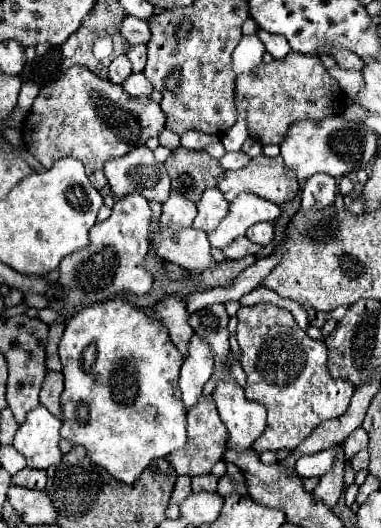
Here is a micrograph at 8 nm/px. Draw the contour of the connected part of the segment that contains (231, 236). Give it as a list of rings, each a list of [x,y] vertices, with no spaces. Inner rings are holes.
[[[241,193],[229,205],[227,217],[217,225],[215,231],[207,233],[213,247],[223,249],[237,237],[243,237],[245,231],[259,221],[273,221],[281,215],[281,205],[261,199],[253,193]]]

